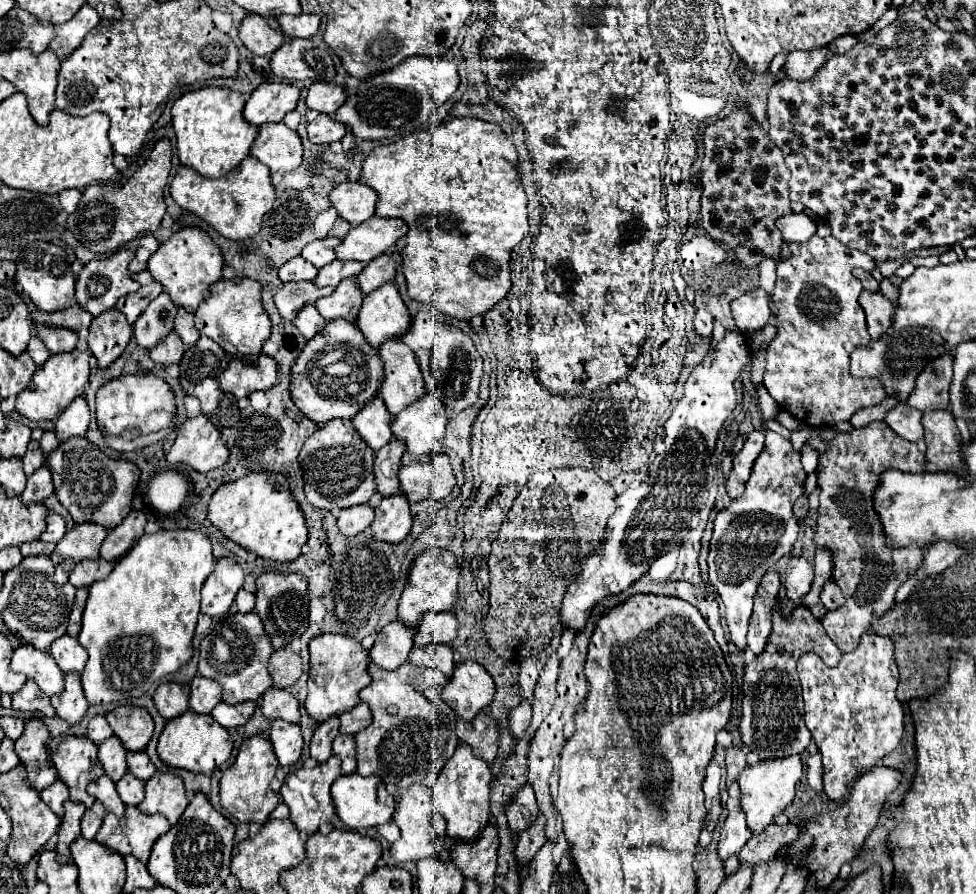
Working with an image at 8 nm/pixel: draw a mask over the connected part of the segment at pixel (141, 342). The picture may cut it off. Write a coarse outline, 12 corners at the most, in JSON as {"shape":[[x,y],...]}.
{"shape":[[163,291],[133,325],[143,349],[173,331],[177,307]]}

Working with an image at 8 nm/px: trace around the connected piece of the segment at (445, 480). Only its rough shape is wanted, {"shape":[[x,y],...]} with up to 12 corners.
{"shape":[[445,453],[399,469],[411,503],[451,495],[455,475]]}

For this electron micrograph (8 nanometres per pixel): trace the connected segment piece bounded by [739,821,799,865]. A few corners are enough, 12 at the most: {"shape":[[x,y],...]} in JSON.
{"shape":[[769,825],[739,851],[749,865],[769,863],[791,843],[799,825]]}

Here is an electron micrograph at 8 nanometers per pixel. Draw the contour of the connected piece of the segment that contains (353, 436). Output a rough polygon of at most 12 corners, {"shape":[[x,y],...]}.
{"shape":[[351,421],[321,425],[299,465],[307,501],[331,513],[367,503],[373,451]]}

